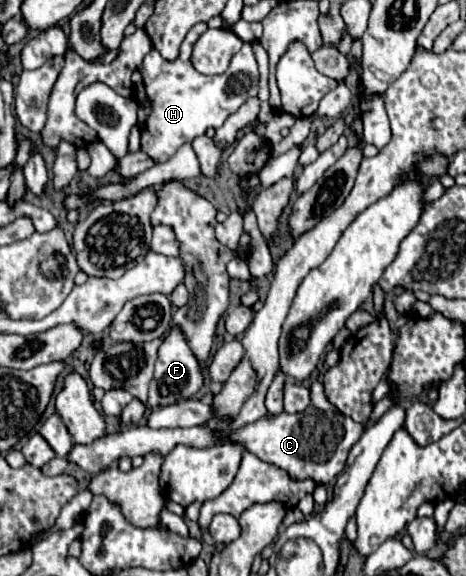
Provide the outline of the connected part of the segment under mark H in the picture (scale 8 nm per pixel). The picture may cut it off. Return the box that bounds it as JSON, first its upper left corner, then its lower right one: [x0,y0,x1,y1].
[140,23,258,163]

